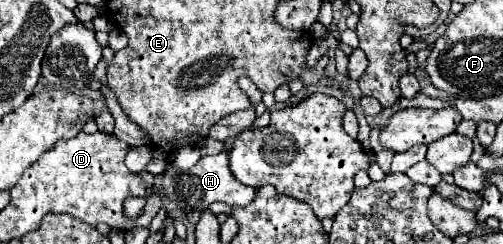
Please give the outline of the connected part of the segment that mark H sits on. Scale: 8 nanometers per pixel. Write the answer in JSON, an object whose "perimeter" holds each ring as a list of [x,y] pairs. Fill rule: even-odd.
{"perimeter":[[[221,152],[217,156],[205,156],[201,158],[189,172],[177,172],[171,166],[163,174],[163,194],[173,200],[183,212],[193,210],[205,210],[213,202],[225,202],[231,206],[247,206],[255,198],[255,188],[241,184],[229,170],[229,154]]]}

